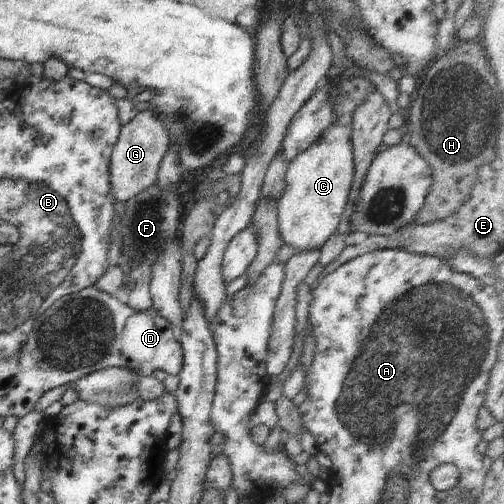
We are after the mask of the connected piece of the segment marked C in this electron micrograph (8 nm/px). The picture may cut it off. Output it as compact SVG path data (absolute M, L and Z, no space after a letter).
M340 119L334 121L325 131L321 132L321 135L309 147L299 152L287 164L284 190L277 200L277 219L282 240L285 242L284 245L294 246L296 253L306 249L320 250L325 240L328 240L328 237L340 224L340 218L346 210L355 169L351 140L352 130L350 120L348 123L341 123Z

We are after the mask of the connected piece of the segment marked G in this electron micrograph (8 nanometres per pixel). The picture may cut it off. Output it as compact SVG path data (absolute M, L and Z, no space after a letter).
M150 109L140 110L128 124L122 125L120 136L111 156L110 198L116 202L125 202L154 185L157 182L161 160L171 142L170 138L165 124Z

